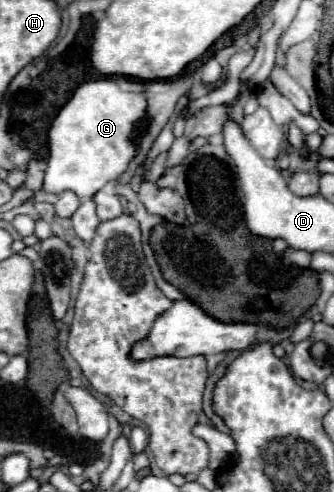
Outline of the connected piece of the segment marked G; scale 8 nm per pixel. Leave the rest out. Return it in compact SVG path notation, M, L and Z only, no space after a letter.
M101 78L81 84L47 132L49 158L43 190L51 194L71 190L81 198L91 198L107 182L115 182L137 152L137 146L129 142L129 134L135 122L145 118L145 108L147 100L141 92L125 92L113 80Z

